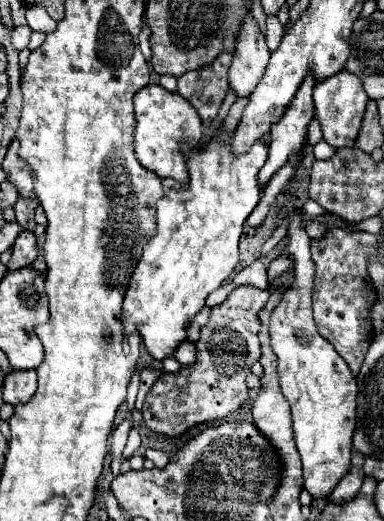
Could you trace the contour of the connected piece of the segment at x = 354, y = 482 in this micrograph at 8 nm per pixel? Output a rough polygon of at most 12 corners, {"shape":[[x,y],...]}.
{"shape":[[351,453],[351,469],[329,495],[331,503],[347,503],[359,493],[365,457]]}

